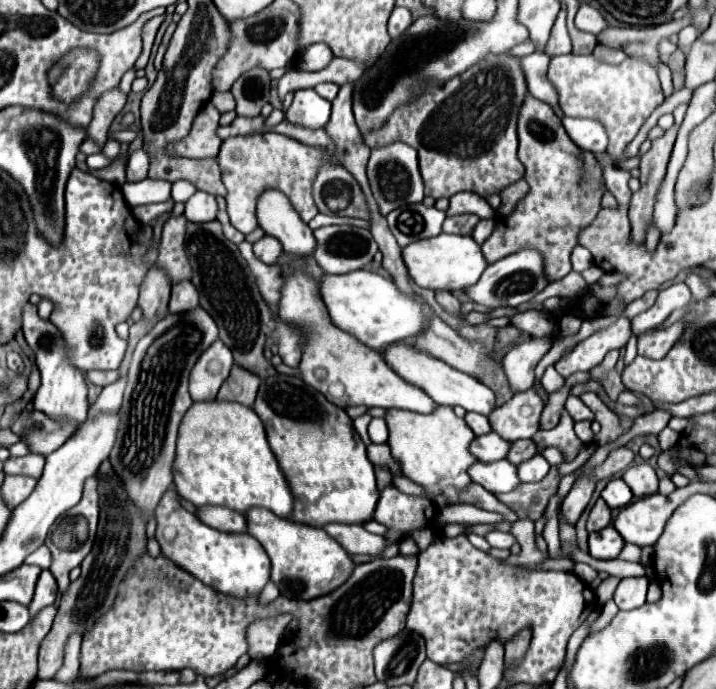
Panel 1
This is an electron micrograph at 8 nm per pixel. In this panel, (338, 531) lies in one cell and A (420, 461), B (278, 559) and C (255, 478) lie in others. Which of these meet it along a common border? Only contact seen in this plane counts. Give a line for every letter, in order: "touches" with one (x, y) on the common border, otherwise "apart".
A: apart
B: touches (336, 540)
C: apart

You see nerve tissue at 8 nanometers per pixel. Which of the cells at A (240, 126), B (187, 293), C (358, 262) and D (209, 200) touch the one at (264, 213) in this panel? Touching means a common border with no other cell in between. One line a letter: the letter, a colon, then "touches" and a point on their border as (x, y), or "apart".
A: apart
B: apart
C: touches (315, 242)
D: apart

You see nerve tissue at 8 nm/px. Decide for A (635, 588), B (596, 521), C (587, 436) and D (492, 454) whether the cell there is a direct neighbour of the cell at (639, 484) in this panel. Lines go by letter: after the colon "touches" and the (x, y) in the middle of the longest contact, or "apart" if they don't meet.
A: apart
B: apart
C: apart
D: apart

